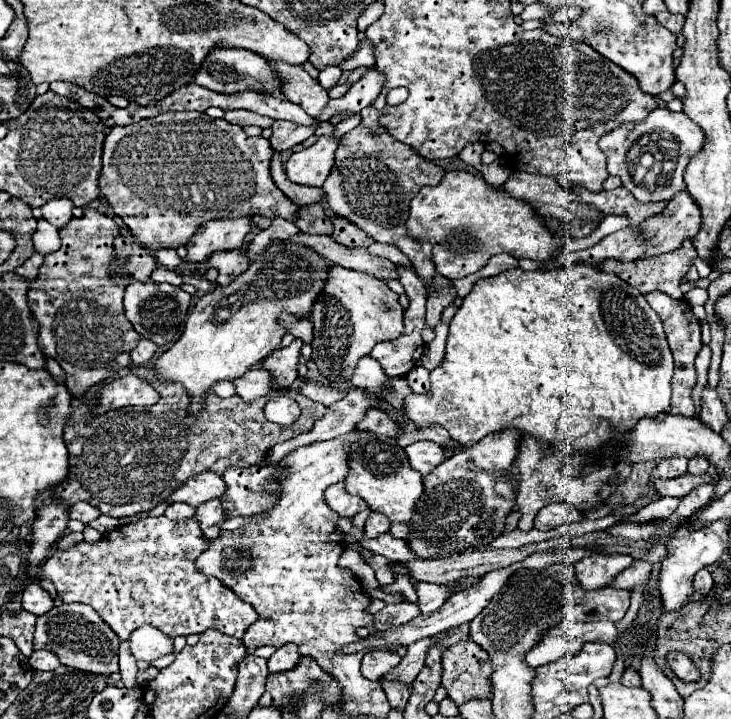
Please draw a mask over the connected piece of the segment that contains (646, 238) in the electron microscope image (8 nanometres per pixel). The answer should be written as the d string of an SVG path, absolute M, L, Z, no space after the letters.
M688 189L684 191L678 191L674 195L674 199L670 199L666 211L662 215L656 215L648 221L644 221L640 225L638 231L632 231L632 229L622 229L622 231L616 231L608 237L604 237L598 245L590 247L590 249L584 249L584 251L560 251L560 255L548 259L542 263L540 269L554 269L554 267L568 267L568 265L574 265L574 263L590 263L590 265L602 265L604 259L620 259L620 261L634 261L634 259L642 259L642 257L648 257L648 255L660 255L660 253L668 253L668 251L674 251L680 247L680 243L686 239L686 237L694 237L700 229L700 207L696 207L696 201L692 199L692 195L688 195Z

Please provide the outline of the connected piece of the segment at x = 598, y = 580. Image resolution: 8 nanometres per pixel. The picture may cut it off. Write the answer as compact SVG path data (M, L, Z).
M590 555L586 559L580 559L574 565L576 577L580 581L580 585L584 589L598 589L598 587L606 587L612 577L616 577L620 571L624 571L626 567L632 565L632 557L630 555Z

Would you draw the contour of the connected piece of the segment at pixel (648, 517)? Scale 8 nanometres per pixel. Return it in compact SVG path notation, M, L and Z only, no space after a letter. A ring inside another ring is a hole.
M658 497L656 503L650 503L648 507L642 507L638 513L632 515L632 521L654 521L654 519L666 519L672 515L672 511L676 511L676 507L680 505L680 499L672 499L672 497Z

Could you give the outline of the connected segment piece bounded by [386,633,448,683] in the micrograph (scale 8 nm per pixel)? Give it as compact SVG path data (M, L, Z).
M440 633L440 635L434 635L432 639L420 639L412 645L408 645L408 653L402 657L402 663L396 665L396 669L392 669L386 675L386 679L398 679L402 683L412 683L424 665L424 659L428 655L428 647L432 643L440 645L440 639L446 639L446 637L448 637L446 633Z

